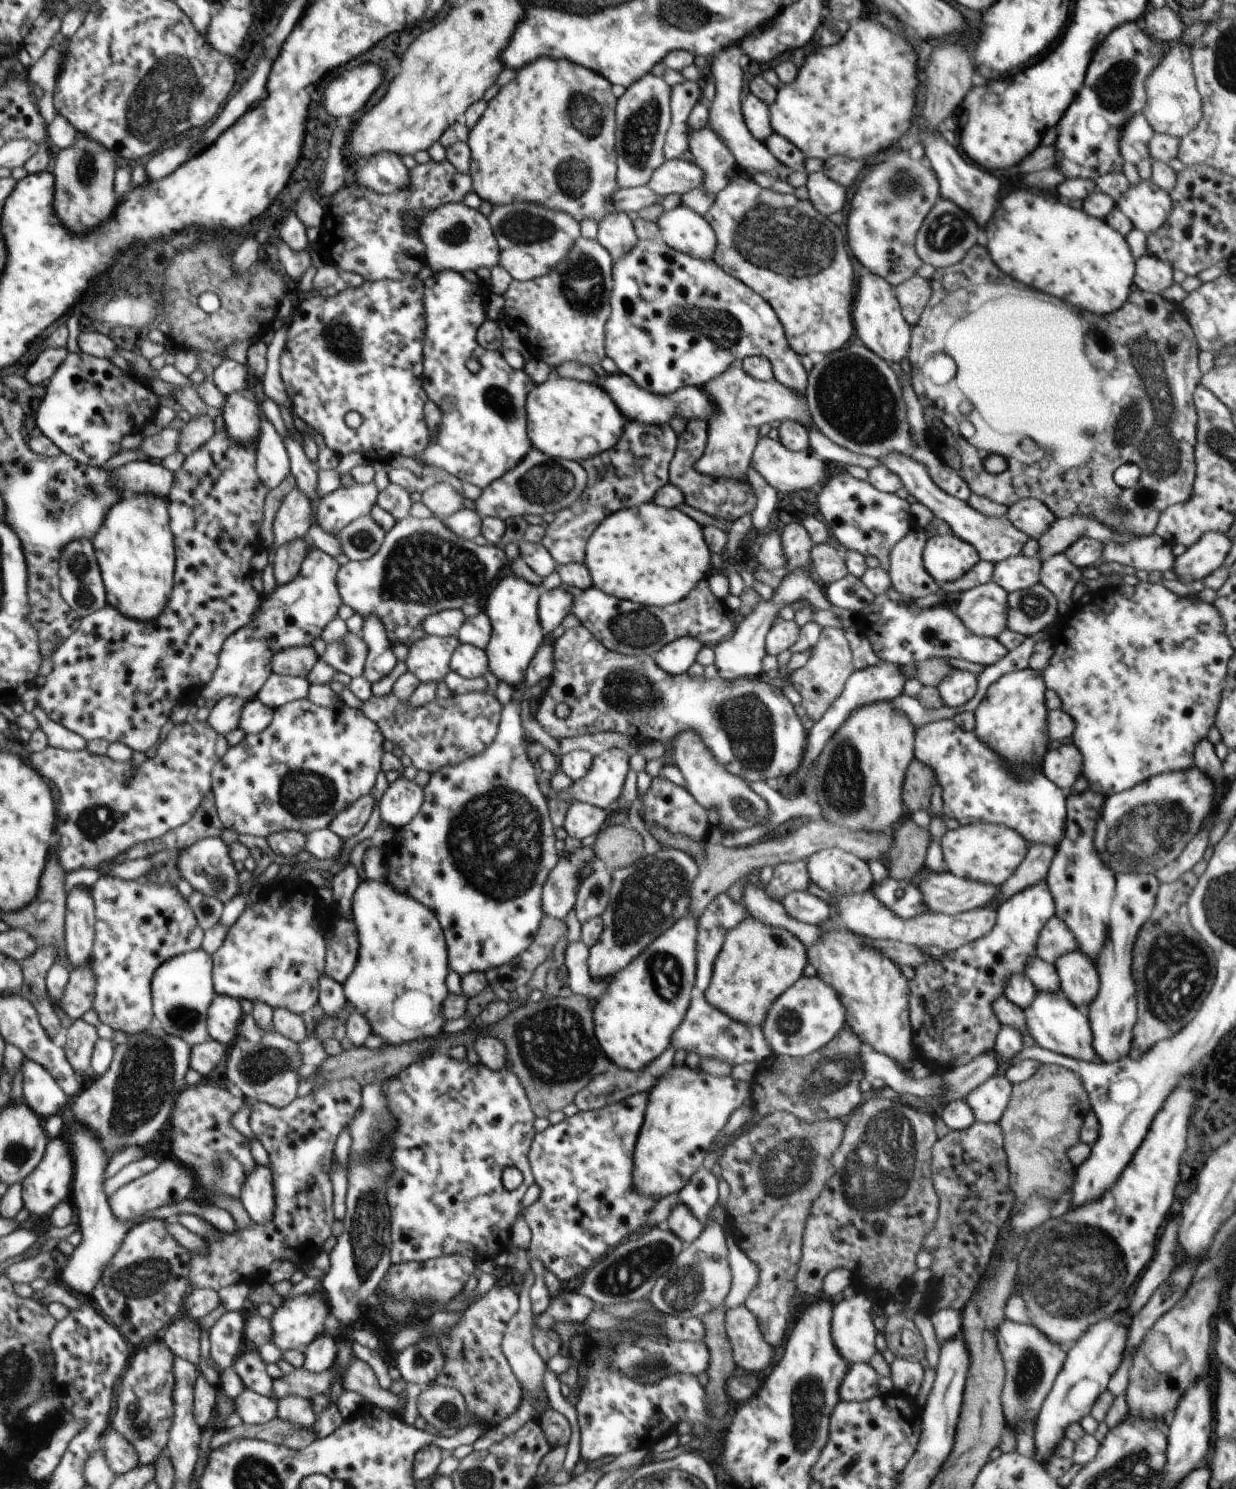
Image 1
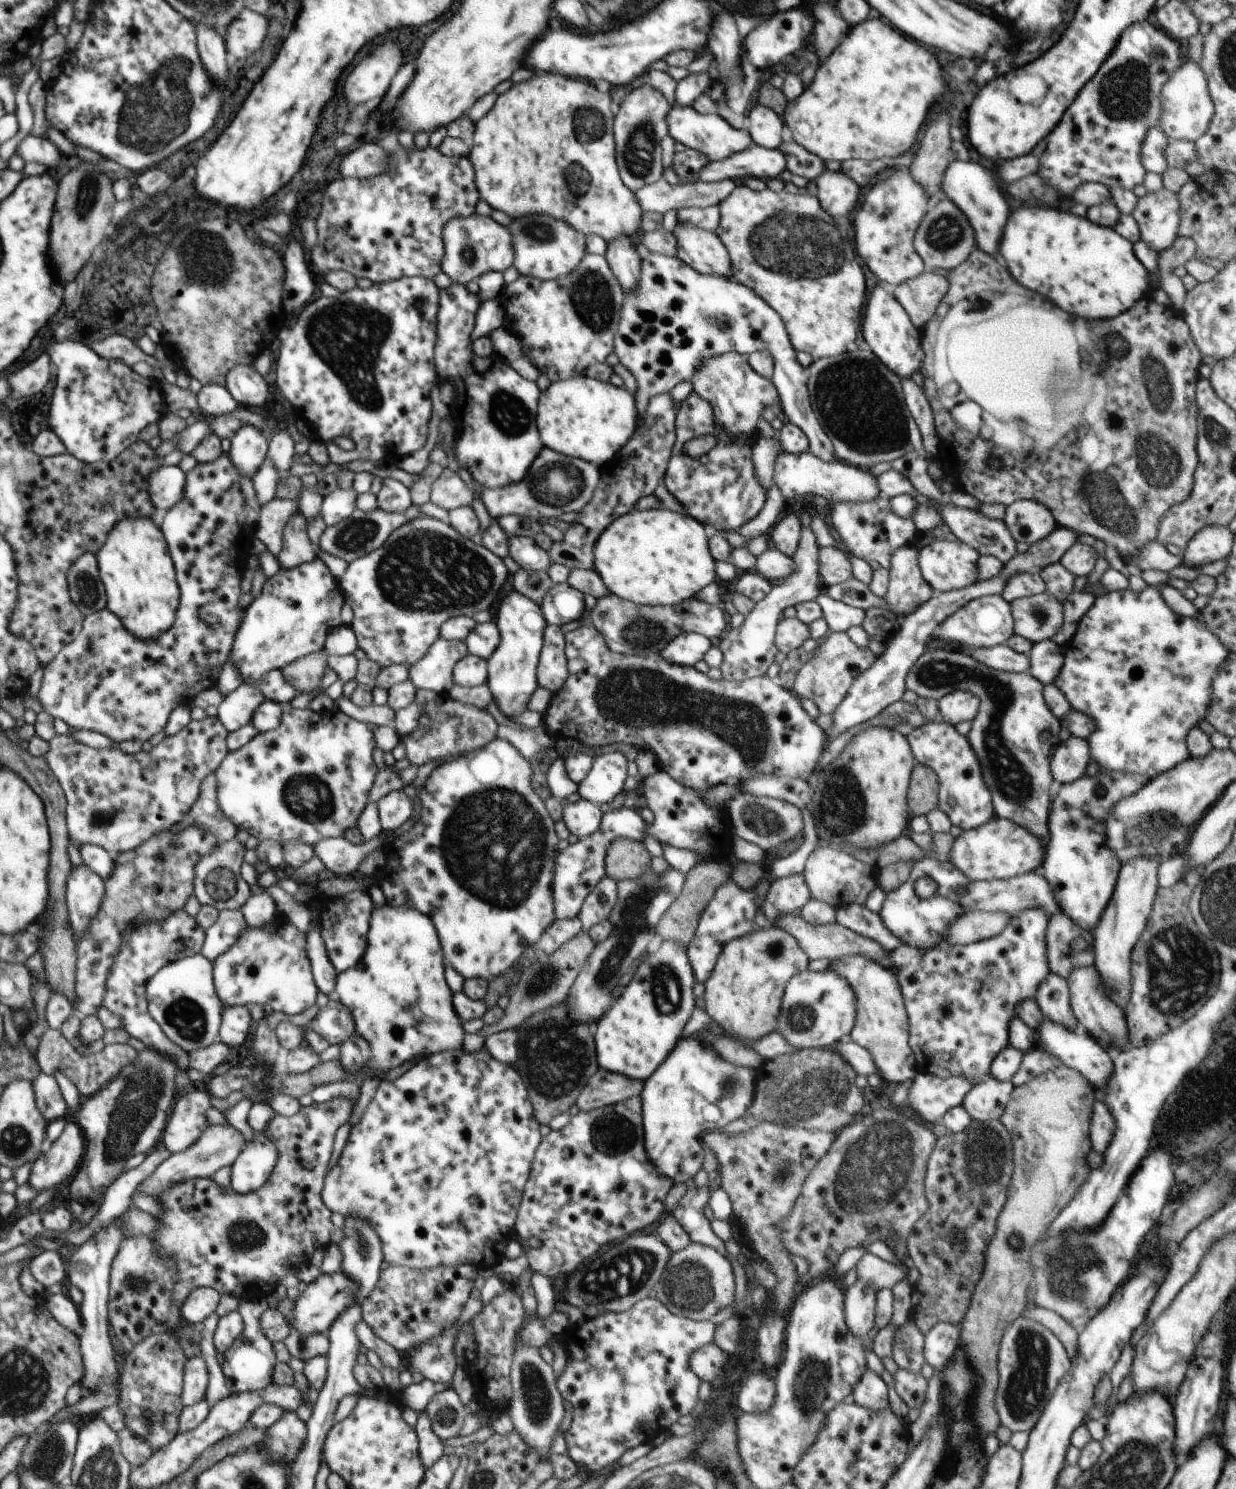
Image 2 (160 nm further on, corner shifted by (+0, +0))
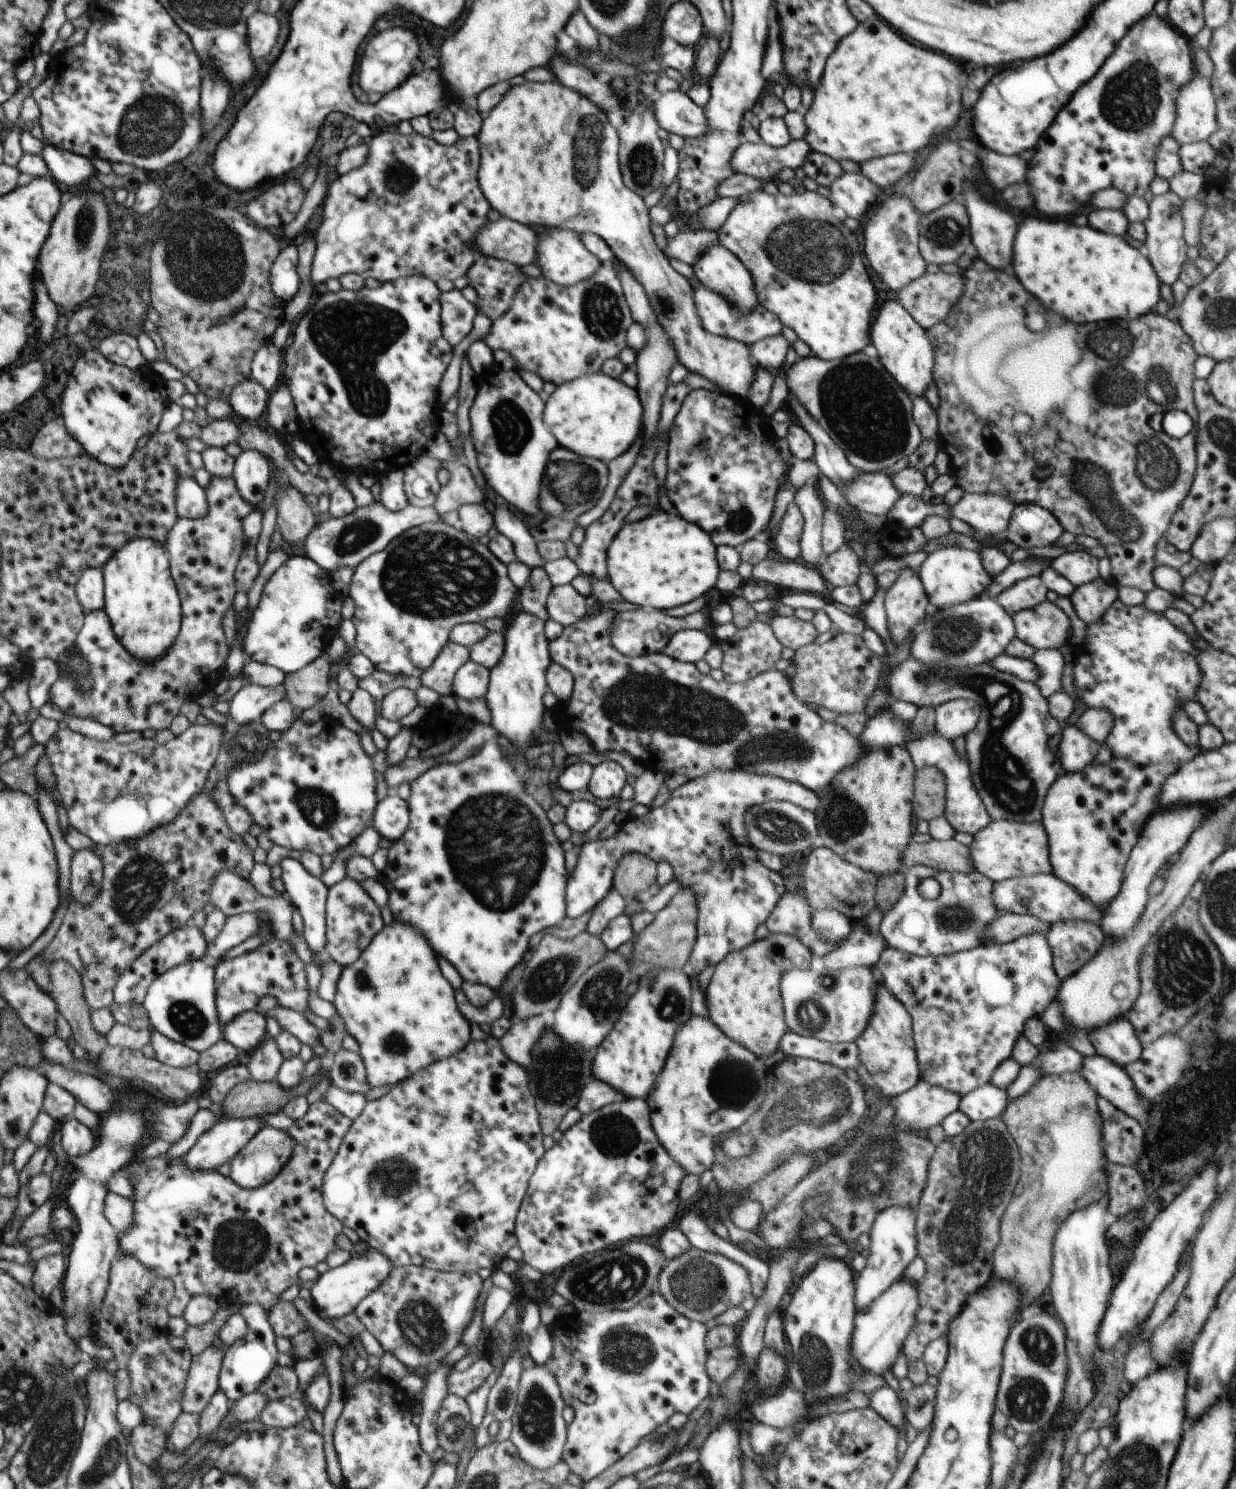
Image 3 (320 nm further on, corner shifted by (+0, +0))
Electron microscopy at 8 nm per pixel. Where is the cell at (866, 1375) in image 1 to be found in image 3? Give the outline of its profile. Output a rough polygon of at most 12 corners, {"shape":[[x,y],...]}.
{"shape":[[890,1386],[869,1395],[870,1407],[899,1432],[907,1418]]}

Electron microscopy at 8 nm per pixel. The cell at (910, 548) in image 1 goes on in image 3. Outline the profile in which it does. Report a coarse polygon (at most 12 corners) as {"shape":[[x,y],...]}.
{"shape":[[902,569],[884,599],[888,630],[902,644],[931,609],[920,577]]}

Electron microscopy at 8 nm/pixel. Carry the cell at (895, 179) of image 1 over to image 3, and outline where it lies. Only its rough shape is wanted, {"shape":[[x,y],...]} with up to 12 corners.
{"shape":[[908,197],[880,200],[864,258],[892,290],[928,271],[921,216]]}

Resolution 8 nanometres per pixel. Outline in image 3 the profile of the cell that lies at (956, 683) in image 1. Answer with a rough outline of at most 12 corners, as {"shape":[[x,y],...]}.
{"shape":[[953,699],[935,709],[934,727],[954,741],[974,730],[980,706]]}

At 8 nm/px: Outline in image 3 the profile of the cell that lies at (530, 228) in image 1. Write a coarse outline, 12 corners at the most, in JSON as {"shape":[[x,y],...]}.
{"shape":[[537,229],[542,276],[562,287],[600,268],[577,232]]}

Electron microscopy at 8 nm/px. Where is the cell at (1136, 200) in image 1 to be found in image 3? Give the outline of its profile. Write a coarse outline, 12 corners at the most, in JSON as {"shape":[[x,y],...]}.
{"shape":[[1172,190],[1149,204],[1146,250],[1162,284],[1187,261],[1181,208]]}

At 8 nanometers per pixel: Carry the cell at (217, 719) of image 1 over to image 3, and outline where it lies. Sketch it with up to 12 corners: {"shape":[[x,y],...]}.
{"shape":[[247,683],[229,702],[229,720],[244,726],[287,695],[285,684]]}

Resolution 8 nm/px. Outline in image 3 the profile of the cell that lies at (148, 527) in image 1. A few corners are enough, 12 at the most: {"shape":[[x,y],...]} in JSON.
{"shape":[[135,538],[103,566],[104,610],[141,663],[181,629],[169,555]]}

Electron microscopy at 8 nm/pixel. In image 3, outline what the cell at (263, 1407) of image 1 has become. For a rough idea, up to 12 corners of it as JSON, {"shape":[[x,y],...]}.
{"shape":[[302,1397],[268,1401],[258,1416],[270,1428],[301,1425]]}

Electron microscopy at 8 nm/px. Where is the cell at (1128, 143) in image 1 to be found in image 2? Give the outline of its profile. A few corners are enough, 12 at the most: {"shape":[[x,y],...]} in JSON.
{"shape":[[1160,126],[1147,130],[1141,161],[1147,172],[1161,175],[1169,166],[1170,140]]}

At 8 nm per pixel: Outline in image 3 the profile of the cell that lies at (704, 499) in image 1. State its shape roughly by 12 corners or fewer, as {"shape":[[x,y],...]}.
{"shape":[[692,389],[664,491],[712,542],[765,532],[789,478],[748,397]]}

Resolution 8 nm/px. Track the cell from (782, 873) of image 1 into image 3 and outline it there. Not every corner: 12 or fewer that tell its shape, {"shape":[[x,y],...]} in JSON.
{"shape":[[789,882],[765,920],[770,934],[794,935],[809,948],[813,912]]}

